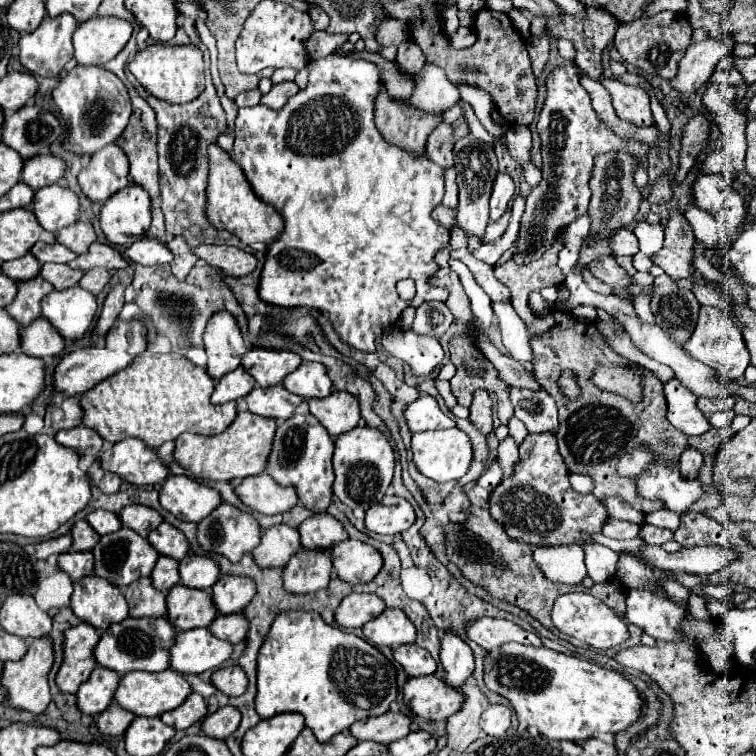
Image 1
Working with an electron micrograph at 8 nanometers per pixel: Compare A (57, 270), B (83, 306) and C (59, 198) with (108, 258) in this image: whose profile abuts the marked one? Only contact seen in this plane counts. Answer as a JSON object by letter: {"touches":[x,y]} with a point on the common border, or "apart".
{"A":{"touches":[74,268]},"B":"apart","C":"apart"}

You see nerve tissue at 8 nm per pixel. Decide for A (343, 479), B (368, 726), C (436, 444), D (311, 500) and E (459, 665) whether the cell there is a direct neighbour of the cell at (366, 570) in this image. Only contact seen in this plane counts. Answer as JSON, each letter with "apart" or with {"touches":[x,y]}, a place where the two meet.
{"A":"apart","B":"apart","C":"apart","D":"apart","E":"apart"}

